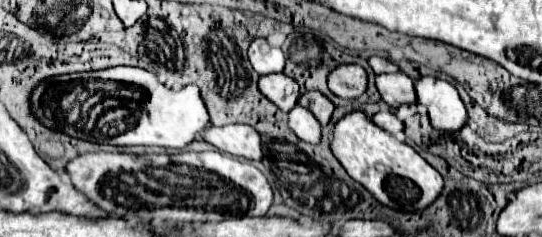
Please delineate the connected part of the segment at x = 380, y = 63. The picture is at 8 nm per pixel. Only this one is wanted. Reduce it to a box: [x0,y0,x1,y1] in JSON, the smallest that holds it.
[369,56,399,74]

